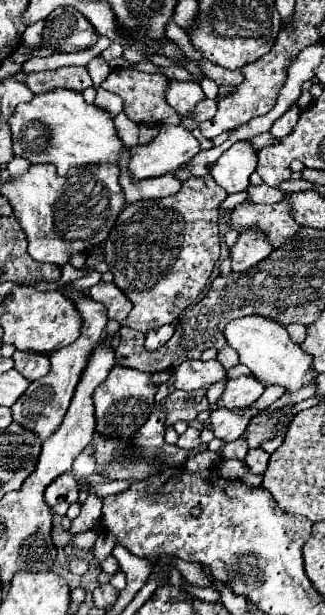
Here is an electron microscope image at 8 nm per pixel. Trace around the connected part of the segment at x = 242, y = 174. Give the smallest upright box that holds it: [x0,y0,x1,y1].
[211,141,257,193]

